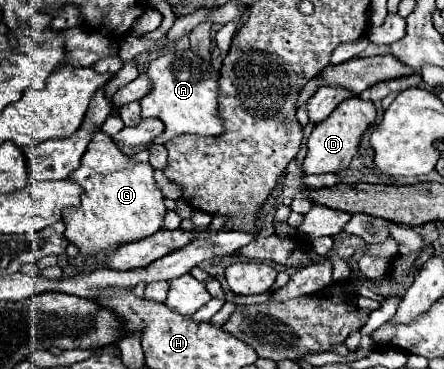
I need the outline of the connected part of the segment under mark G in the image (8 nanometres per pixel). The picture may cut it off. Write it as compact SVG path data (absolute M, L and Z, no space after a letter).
M103 130L95 132L83 154L81 166L69 176L69 180L85 190L81 194L81 204L65 208L63 216L67 226L65 236L79 246L81 254L93 254L125 242L135 242L163 228L163 214L167 208L163 204L163 194L155 186L153 166L129 160L129 156L125 156Z

